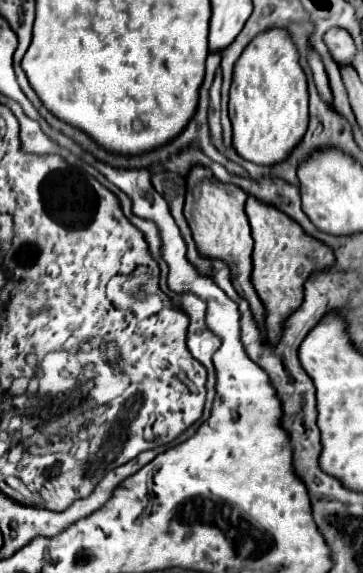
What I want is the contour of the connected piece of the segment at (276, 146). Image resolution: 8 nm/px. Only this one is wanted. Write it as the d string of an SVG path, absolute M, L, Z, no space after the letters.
M272 27L258 33L234 65L228 113L234 129L234 149L258 165L284 161L300 143L308 127L308 89L300 67L300 53L290 33Z

